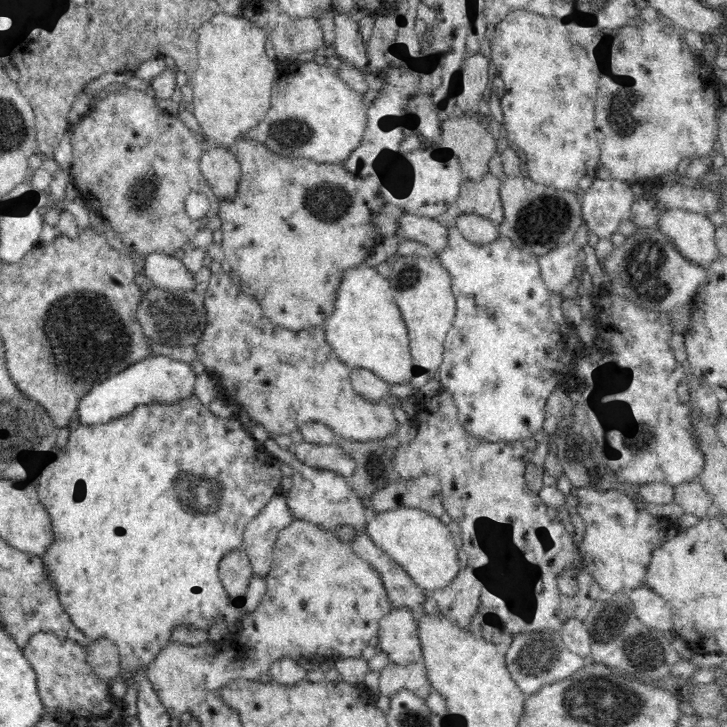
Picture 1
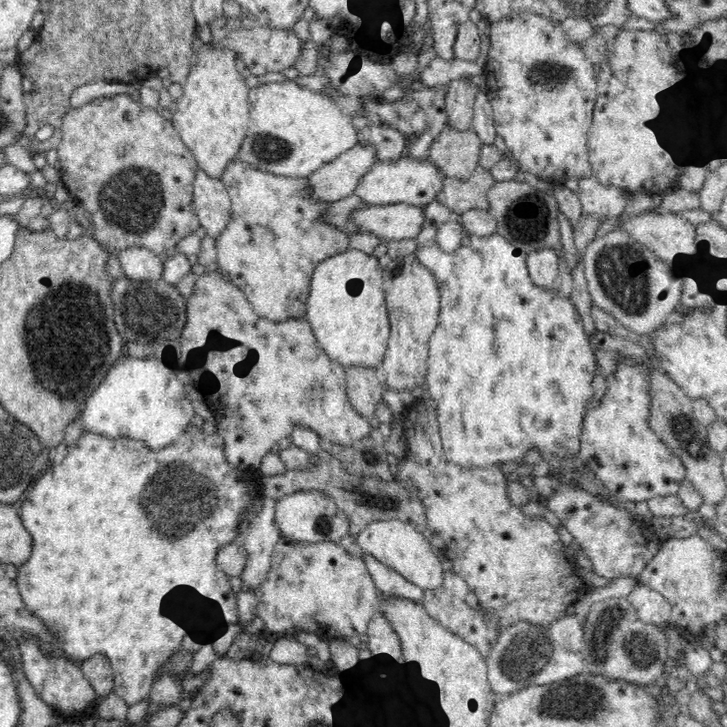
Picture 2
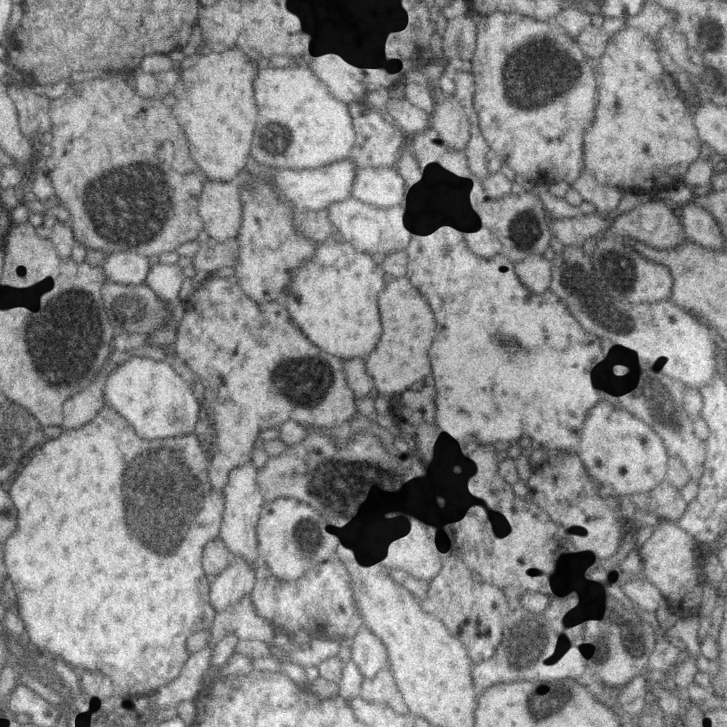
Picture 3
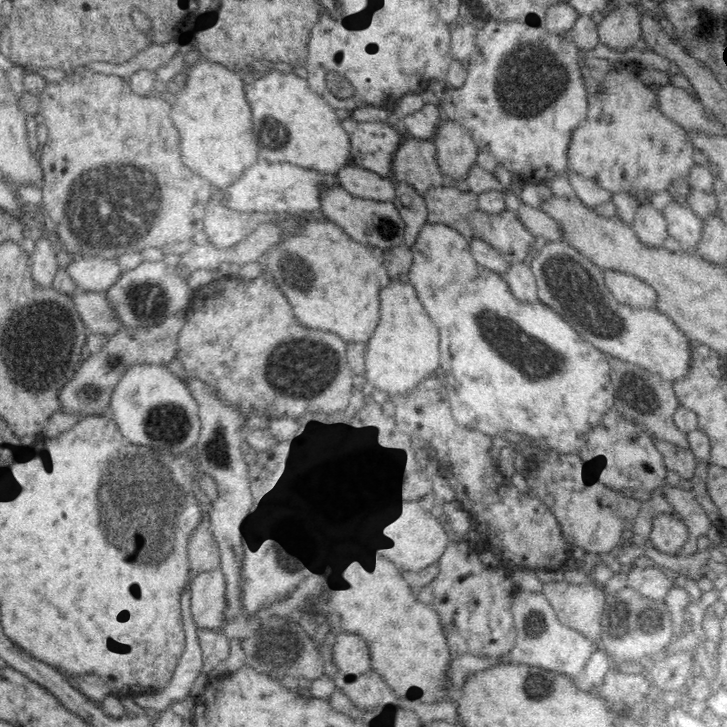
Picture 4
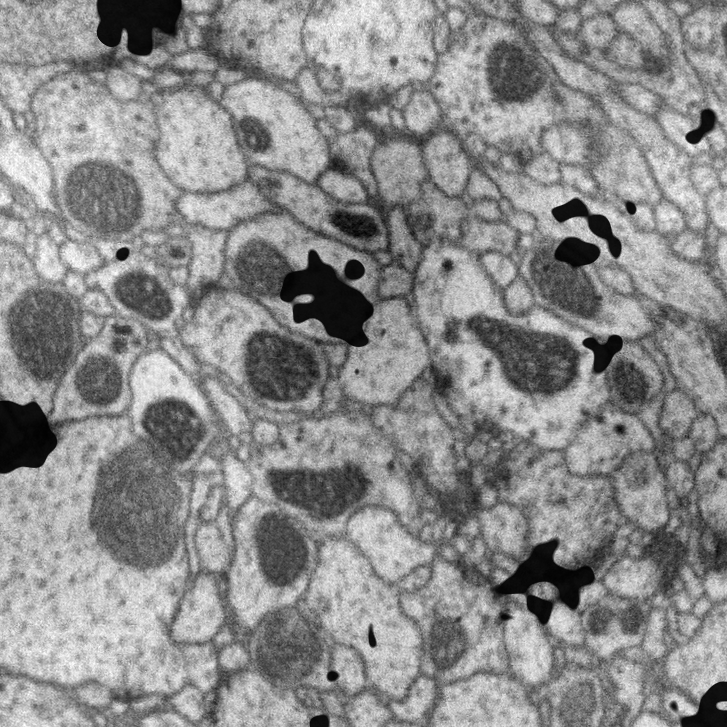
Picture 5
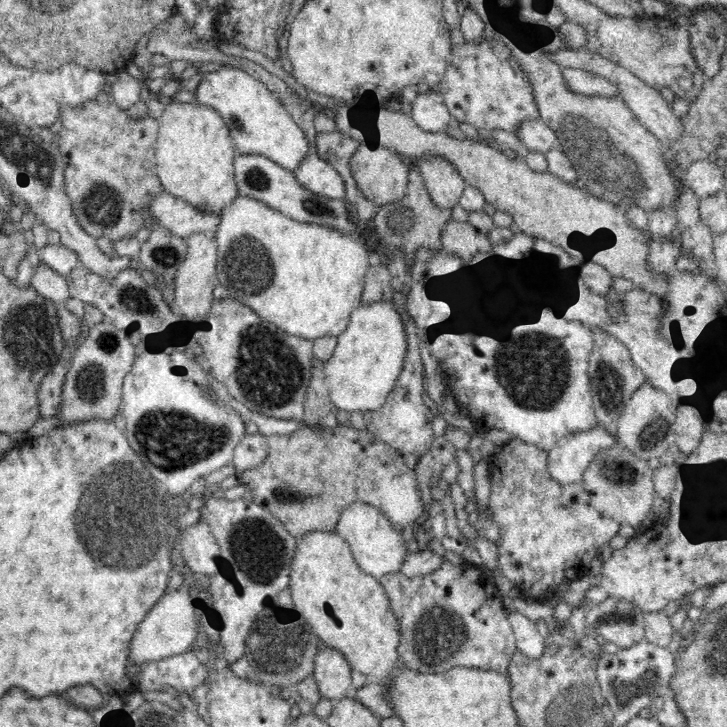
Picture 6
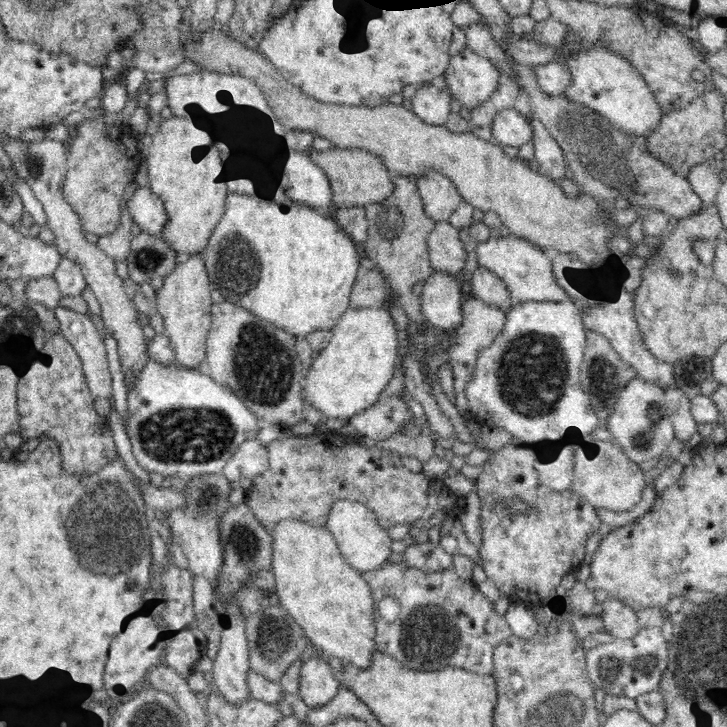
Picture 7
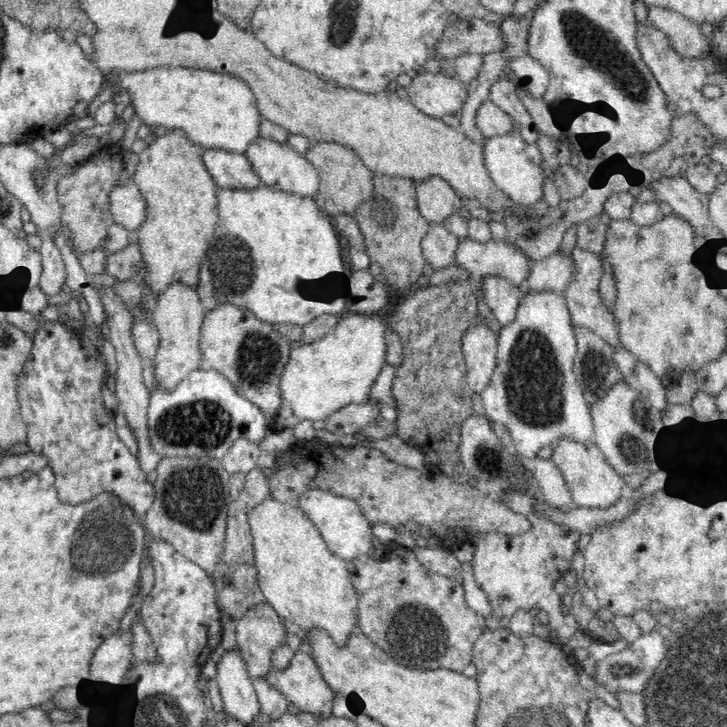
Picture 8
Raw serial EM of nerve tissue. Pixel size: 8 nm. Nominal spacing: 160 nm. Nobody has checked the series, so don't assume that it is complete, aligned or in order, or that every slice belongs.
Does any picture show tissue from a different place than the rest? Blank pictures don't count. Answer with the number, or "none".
none

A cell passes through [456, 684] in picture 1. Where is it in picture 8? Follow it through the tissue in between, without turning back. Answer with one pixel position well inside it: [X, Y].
[303, 581]

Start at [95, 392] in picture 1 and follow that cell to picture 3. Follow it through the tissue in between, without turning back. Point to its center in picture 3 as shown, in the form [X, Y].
[159, 404]

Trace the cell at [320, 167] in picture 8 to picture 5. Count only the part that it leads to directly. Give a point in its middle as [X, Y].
[399, 168]

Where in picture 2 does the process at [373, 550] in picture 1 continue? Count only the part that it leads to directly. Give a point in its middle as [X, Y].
[389, 582]

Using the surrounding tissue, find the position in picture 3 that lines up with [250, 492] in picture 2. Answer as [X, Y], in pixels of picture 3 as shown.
[247, 491]

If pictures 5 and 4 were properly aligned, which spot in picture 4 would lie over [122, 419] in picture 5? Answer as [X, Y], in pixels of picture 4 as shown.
[108, 429]

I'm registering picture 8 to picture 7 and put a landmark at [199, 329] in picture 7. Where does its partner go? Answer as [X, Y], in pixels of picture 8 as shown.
[200, 329]

